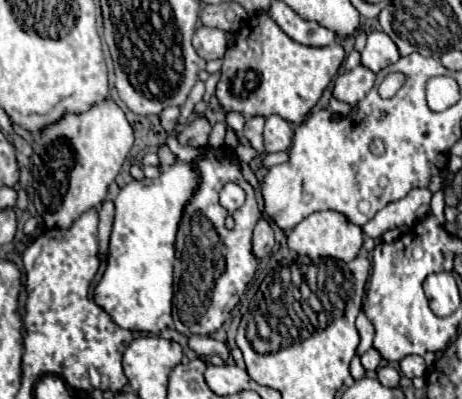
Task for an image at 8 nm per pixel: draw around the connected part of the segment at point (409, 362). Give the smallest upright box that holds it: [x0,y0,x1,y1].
[400,356,426,378]

